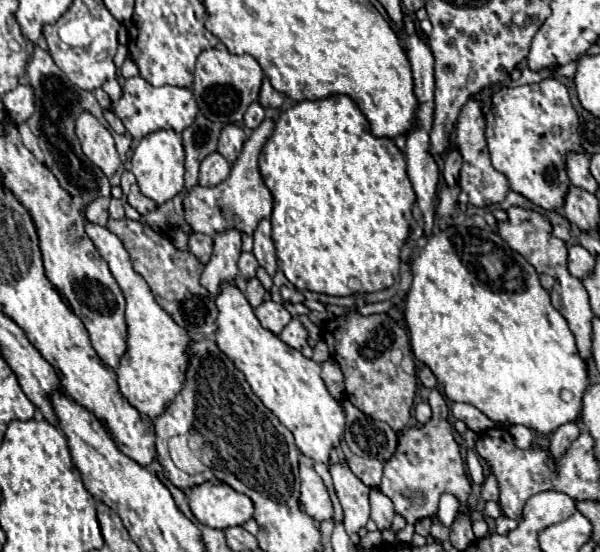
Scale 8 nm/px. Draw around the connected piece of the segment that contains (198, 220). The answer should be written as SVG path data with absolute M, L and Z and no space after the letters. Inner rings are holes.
M264 119L260 123L260 127L254 129L254 133L246 139L244 149L238 155L236 163L232 165L228 179L224 179L222 183L218 183L214 187L196 185L196 187L192 187L192 191L184 193L184 219L192 227L192 231L214 235L216 231L224 231L224 229L234 227L238 231L252 235L258 221L264 217L270 217L272 193L264 185L262 175L258 171L258 157L260 157L260 151L264 147L266 139L272 135L272 127L274 127L274 121Z

